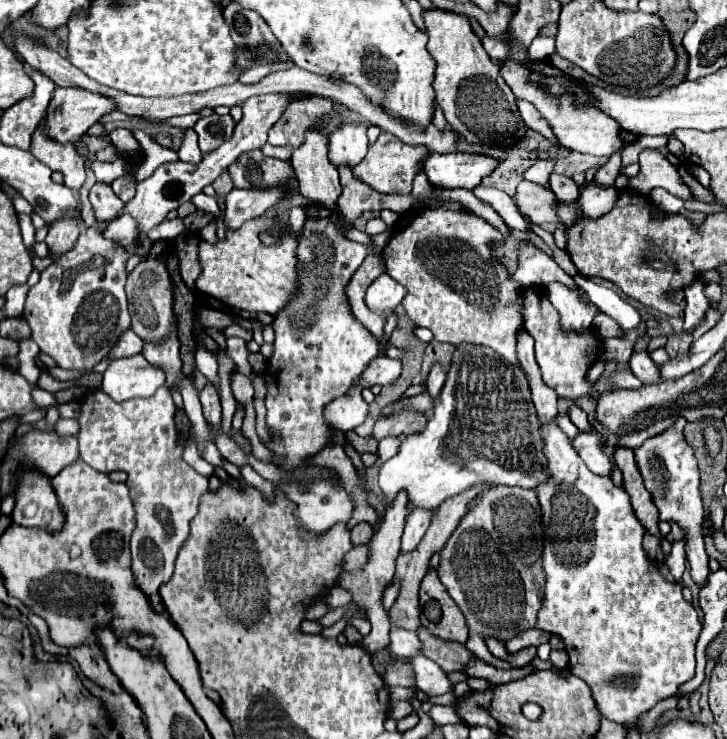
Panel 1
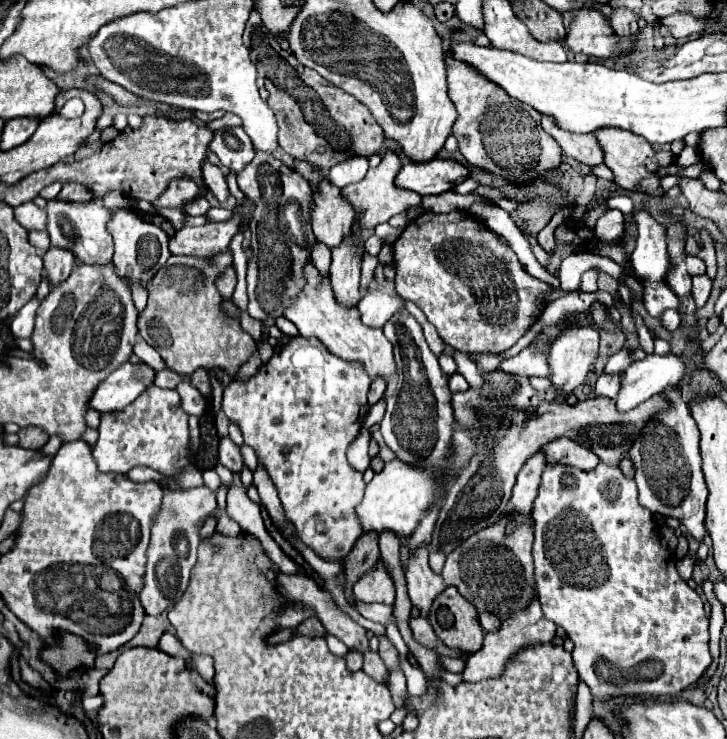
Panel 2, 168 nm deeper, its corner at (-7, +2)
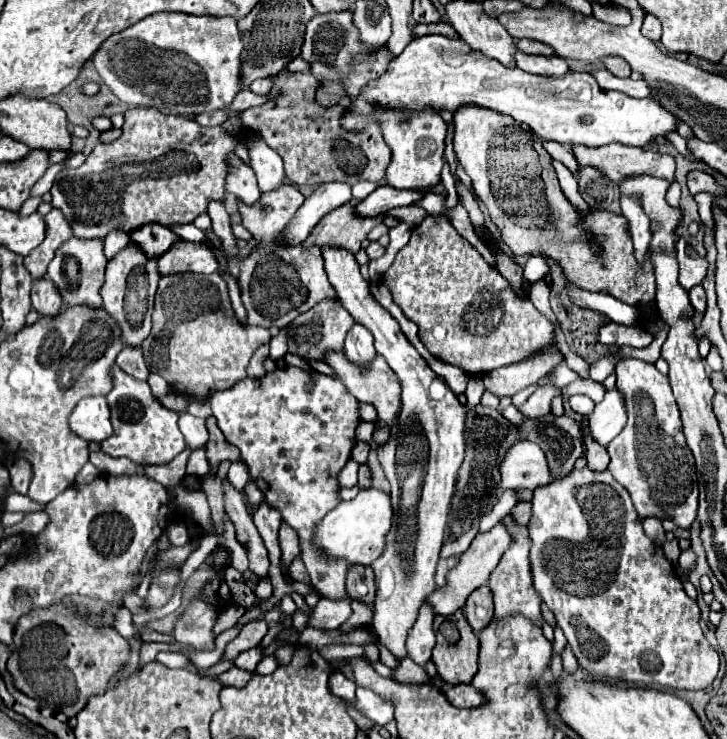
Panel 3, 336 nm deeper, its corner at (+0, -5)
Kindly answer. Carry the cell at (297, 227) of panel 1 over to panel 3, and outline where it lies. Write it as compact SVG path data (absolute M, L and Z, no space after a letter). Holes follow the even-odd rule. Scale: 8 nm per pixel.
M281 329L279 335L271 339L269 345L271 345L271 353L269 353L269 357L271 357L273 361L279 361L279 359L287 353L287 329Z

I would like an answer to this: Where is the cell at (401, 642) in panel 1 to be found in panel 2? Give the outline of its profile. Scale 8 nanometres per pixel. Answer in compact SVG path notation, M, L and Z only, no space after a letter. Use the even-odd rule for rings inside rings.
M356 602L358 604L358 612L372 620L372 622L380 622L384 626L388 624L396 624L396 618L392 614L392 606L384 606L384 604L362 604L362 602Z

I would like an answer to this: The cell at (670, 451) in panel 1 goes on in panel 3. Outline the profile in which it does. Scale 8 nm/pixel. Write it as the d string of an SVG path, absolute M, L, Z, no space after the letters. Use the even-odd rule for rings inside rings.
M639 359L619 361L615 365L615 375L617 375L617 389L625 399L625 409L627 409L629 421L627 421L625 429L607 445L607 453L611 457L607 471L629 491L639 517L657 517L657 519L669 517L675 525L689 527L697 515L699 487L697 487L697 473L693 469L695 459L693 459L691 449L685 443L685 437L681 431L679 409L673 399L669 381L665 375L661 375L657 371L657 367L653 363L639 361Z

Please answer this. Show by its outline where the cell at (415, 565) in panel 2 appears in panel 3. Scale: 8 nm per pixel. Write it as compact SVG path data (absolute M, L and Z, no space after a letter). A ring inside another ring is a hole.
M421 607L419 611L419 619L413 625L413 629L409 631L409 639L407 639L407 647L409 647L409 657L417 663L417 665L425 665L431 661L431 651L435 647L435 633L433 633L433 611L429 611L429 607Z

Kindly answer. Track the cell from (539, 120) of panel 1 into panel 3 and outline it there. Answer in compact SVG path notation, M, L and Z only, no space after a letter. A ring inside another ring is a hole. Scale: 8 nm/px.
M609 143L605 147L579 145L573 151L577 157L577 163L593 165L593 167L601 169L615 183L621 183L633 175L651 175L651 177L661 177L661 179L673 181L673 175L675 175L675 159L671 155L663 155L659 151L653 151L651 147L641 149L641 147L625 147L621 143Z

